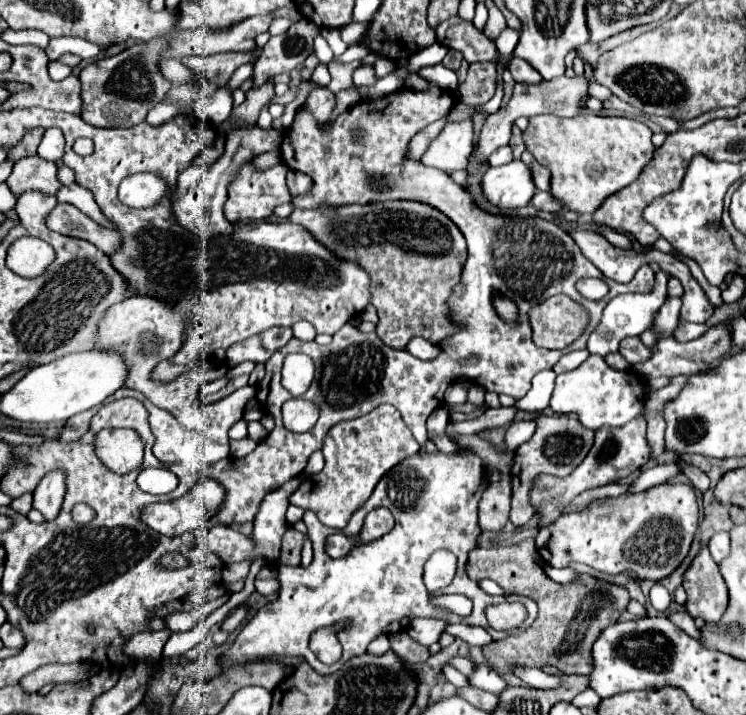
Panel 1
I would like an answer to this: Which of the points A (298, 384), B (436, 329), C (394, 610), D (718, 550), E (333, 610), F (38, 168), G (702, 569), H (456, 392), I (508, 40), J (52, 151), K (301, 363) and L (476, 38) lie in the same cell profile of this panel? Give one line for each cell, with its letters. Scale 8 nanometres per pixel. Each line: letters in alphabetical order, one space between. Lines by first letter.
A K
B
C E
D
F
G
H
I
J
L

